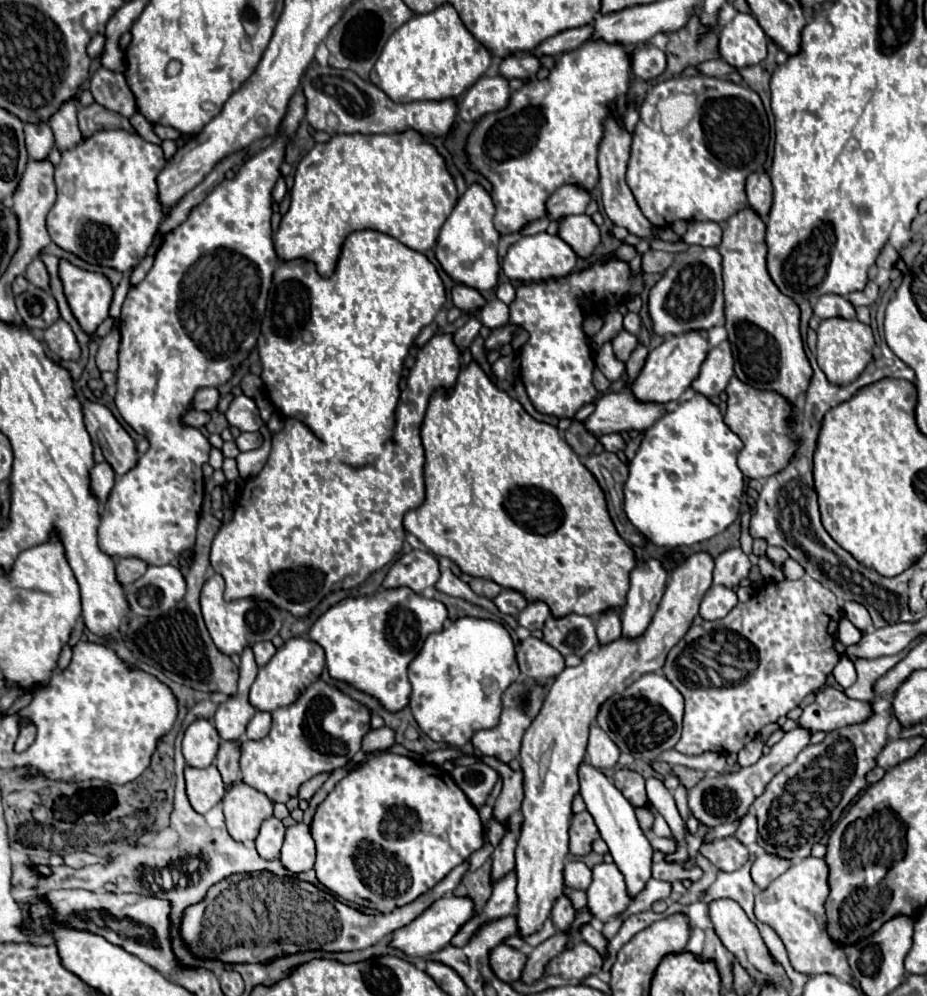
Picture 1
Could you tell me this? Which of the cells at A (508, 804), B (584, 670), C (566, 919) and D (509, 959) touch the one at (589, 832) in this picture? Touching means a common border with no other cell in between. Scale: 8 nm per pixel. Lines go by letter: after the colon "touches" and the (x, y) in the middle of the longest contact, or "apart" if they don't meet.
A: apart
B: touches (569, 836)
C: apart
D: apart

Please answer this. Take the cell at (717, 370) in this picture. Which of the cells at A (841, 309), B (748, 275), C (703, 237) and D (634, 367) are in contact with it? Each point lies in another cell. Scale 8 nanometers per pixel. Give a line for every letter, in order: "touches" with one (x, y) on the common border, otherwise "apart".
A: apart
B: touches (732, 356)
C: apart
D: apart

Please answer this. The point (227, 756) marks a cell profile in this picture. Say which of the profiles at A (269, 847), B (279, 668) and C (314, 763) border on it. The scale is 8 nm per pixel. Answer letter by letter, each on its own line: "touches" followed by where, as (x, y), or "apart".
A: apart
B: apart
C: touches (239, 759)

